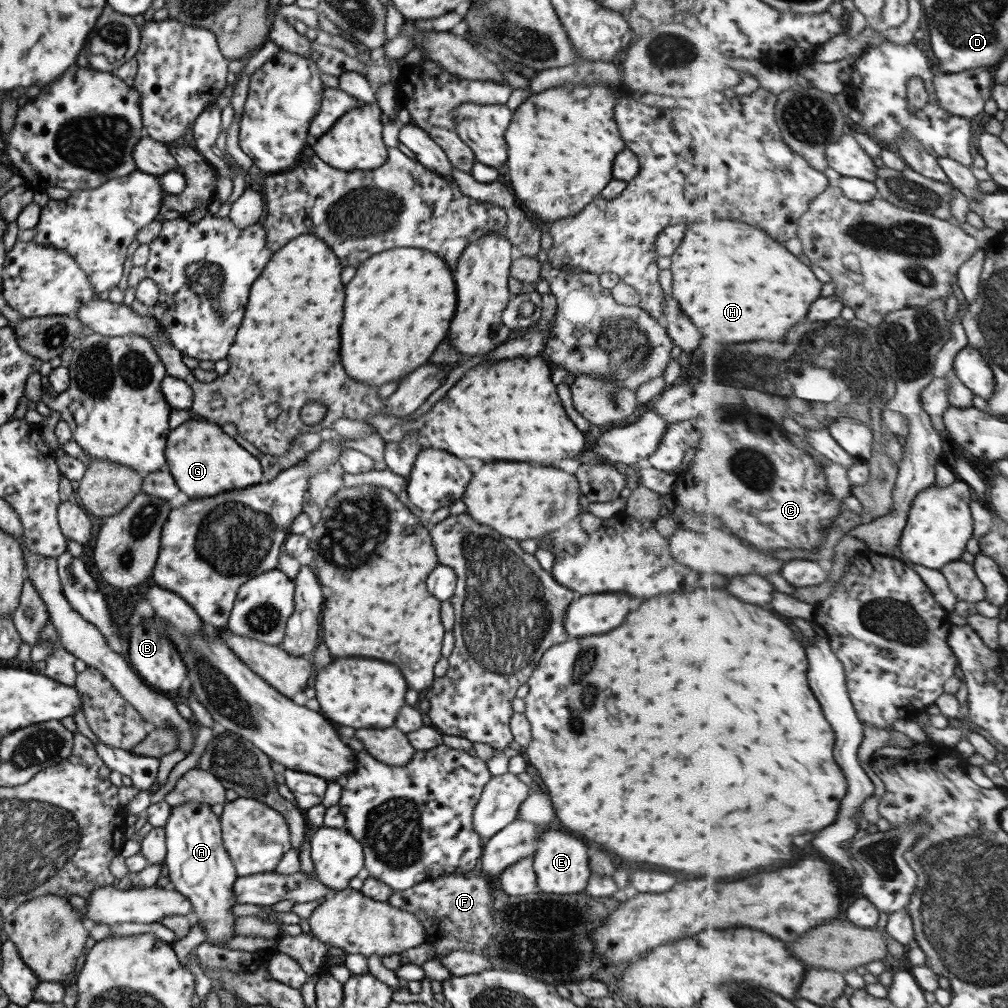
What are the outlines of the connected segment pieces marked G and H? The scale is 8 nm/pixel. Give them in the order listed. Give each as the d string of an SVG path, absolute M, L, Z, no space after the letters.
M189 419L168 432L165 460L177 488L189 498L215 496L225 490L239 490L261 482L262 471L257 458L249 456L220 426L207 420Z
M707 219L690 223L675 252L670 256L671 294L678 307L701 332L717 330L721 342L785 340L789 328L803 322L811 304L821 298L824 283L807 264L791 254L784 243L767 231L739 220Z

